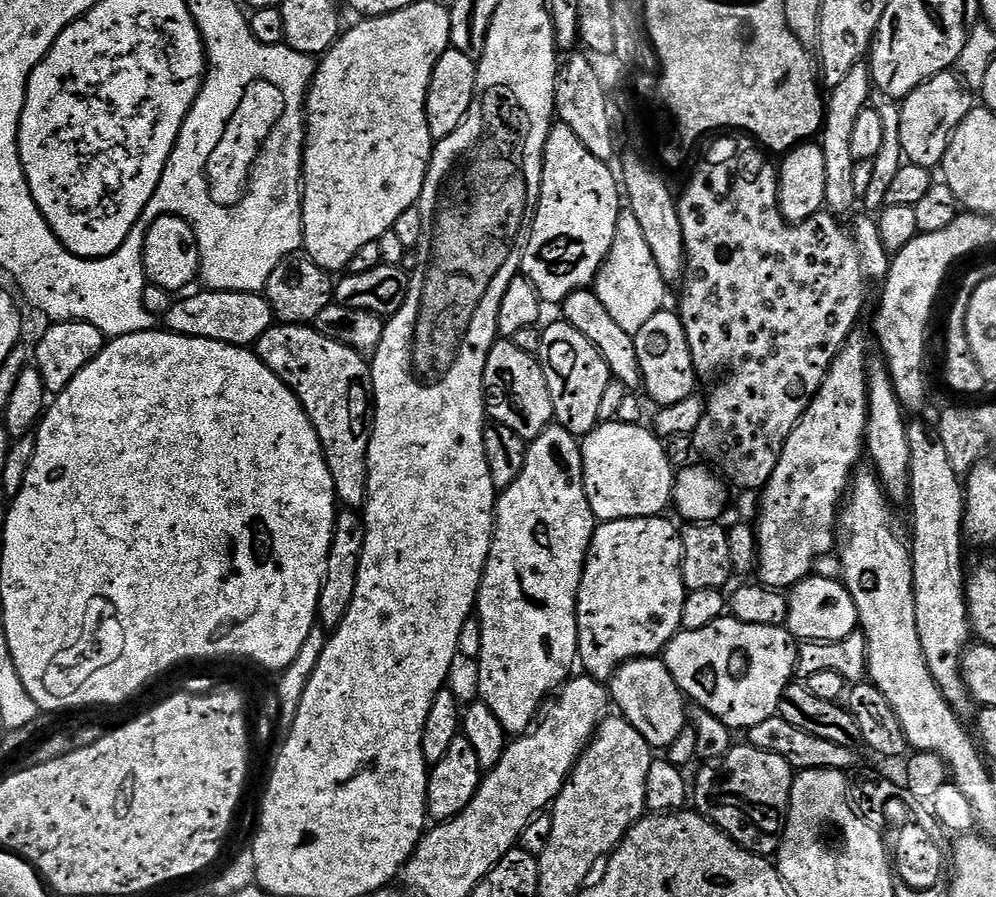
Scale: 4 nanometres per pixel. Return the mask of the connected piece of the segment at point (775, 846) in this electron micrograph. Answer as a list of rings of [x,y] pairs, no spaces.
[[[744,742],[734,746],[720,761],[704,766],[694,780],[694,802],[701,816],[708,817],[735,844],[772,858],[780,851],[784,822],[788,819],[794,769],[778,754],[758,750]]]

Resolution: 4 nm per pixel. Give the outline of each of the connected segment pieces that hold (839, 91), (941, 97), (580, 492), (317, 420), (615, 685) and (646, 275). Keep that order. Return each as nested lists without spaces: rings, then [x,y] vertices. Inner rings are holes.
[[[865,63],[856,64],[854,70],[846,76],[840,86],[834,88],[828,96],[825,107],[824,127],[820,135],[820,145],[826,158],[826,200],[825,205],[833,215],[843,216],[856,204],[858,197],[854,190],[854,170],[856,161],[851,149],[851,133],[855,119],[869,103],[868,96],[872,91],[871,71]]]
[[[951,71],[940,72],[922,86],[912,89],[900,104],[899,142],[902,143],[905,159],[923,168],[937,169],[943,163],[952,134],[975,106],[975,95]]]
[[[550,426],[528,444],[522,474],[518,474],[515,482],[499,493],[496,501],[492,545],[478,597],[479,699],[494,710],[498,722],[502,722],[504,731],[509,734],[523,734],[533,727],[541,711],[540,703],[549,699],[548,691],[551,688],[559,689],[573,675],[572,667],[575,669],[578,664],[576,599],[584,563],[588,561],[588,547],[598,527],[584,489],[580,446],[581,441],[571,436],[565,428]]]
[[[277,323],[268,328],[266,334],[256,340],[254,351],[263,364],[270,366],[270,370],[274,370],[278,378],[282,378],[284,385],[293,392],[306,410],[320,439],[330,478],[334,478],[337,501],[348,510],[363,509],[368,498],[368,451],[374,415],[372,369],[369,361],[350,350],[350,346],[342,346],[342,342],[326,338],[316,331],[315,327],[302,324]]]
[[[660,658],[630,660],[610,681],[610,700],[618,707],[619,715],[628,721],[653,749],[668,748],[684,732],[684,723],[689,723],[690,712],[684,709],[686,697]]]
[[[629,210],[621,211],[618,218],[618,230],[614,234],[612,255],[596,277],[594,291],[612,319],[626,333],[633,336],[665,305],[663,302],[668,285],[654,262],[649,243],[646,242],[637,219]]]

